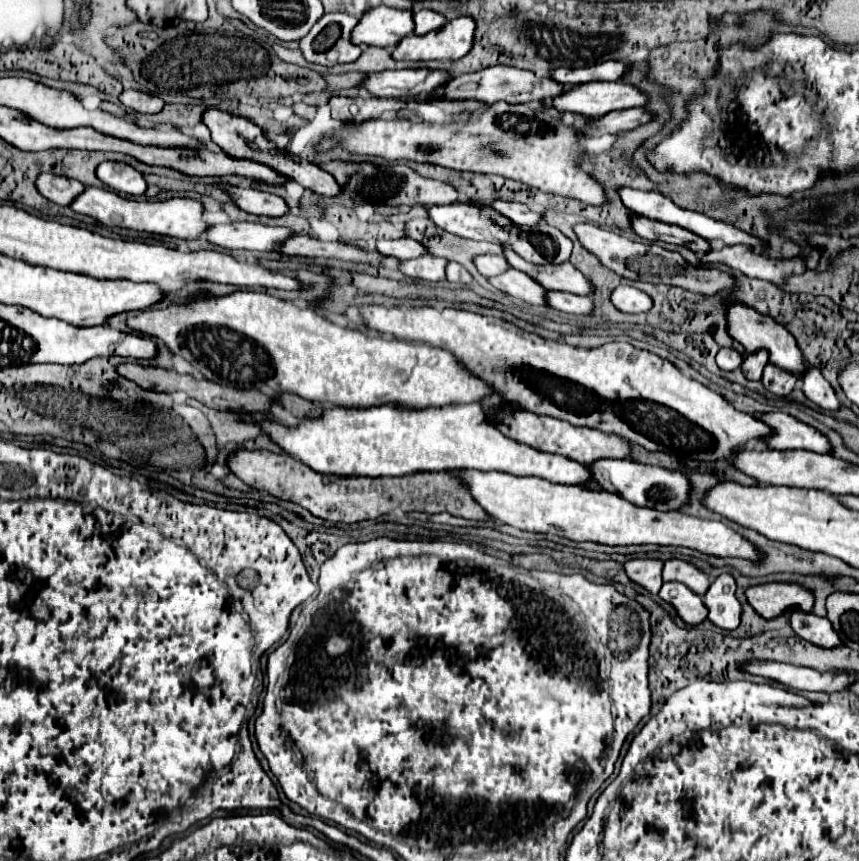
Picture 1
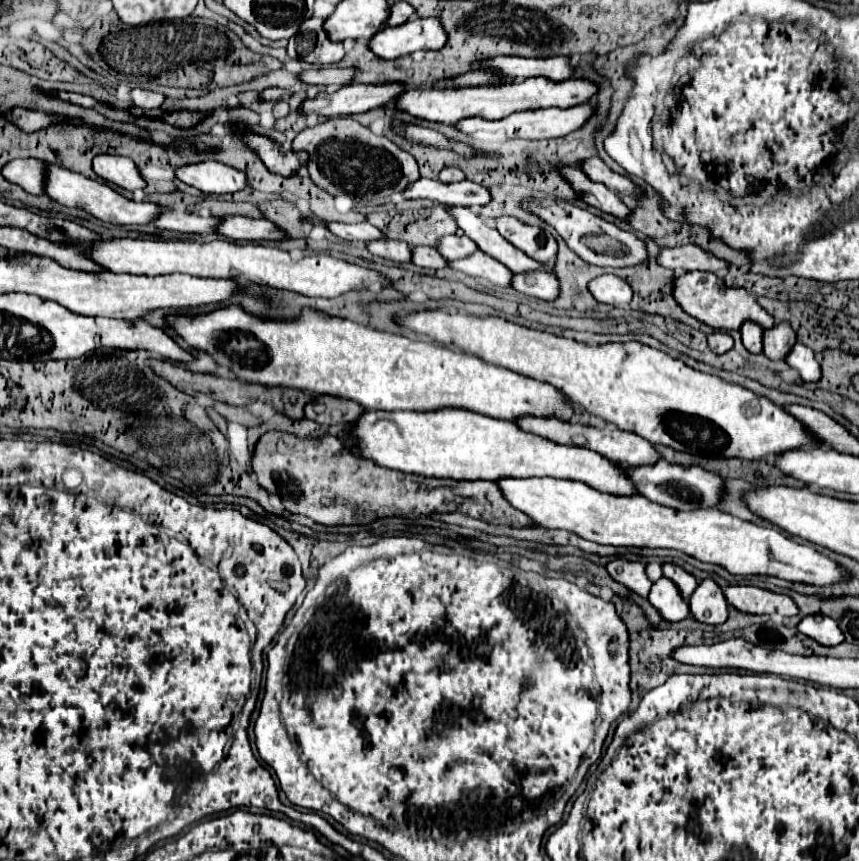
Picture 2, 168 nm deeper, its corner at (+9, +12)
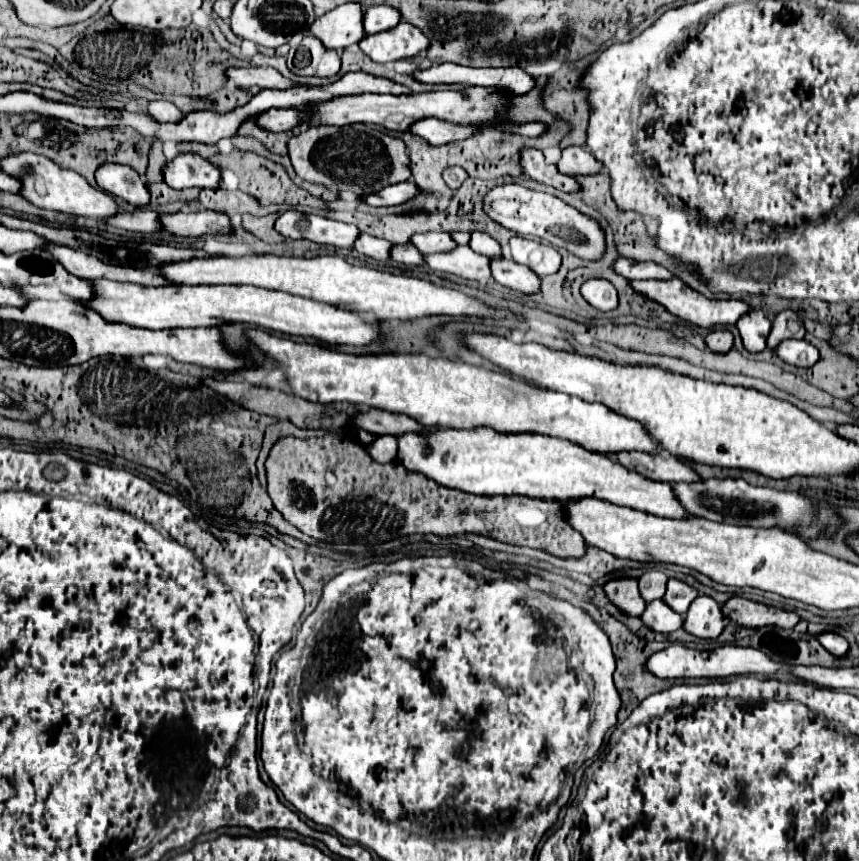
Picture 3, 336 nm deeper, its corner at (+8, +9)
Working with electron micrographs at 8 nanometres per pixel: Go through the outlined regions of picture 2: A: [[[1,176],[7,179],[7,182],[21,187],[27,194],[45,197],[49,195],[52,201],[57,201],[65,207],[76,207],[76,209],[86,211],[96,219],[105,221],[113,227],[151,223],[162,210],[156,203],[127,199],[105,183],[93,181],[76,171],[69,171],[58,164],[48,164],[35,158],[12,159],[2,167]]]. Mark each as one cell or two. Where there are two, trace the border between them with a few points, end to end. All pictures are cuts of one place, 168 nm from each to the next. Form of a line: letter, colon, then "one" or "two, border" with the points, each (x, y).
A: two, border (48, 164), (44, 169), (43, 193), (45, 195)

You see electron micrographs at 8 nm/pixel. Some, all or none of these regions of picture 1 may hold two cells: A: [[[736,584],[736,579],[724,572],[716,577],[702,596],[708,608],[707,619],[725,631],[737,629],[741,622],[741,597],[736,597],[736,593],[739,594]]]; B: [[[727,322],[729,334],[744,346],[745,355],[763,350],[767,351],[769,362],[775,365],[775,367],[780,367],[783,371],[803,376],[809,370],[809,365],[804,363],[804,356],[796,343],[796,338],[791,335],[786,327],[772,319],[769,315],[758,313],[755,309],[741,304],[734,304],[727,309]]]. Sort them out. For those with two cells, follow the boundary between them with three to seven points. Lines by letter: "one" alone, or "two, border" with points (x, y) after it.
A: one
B: one

